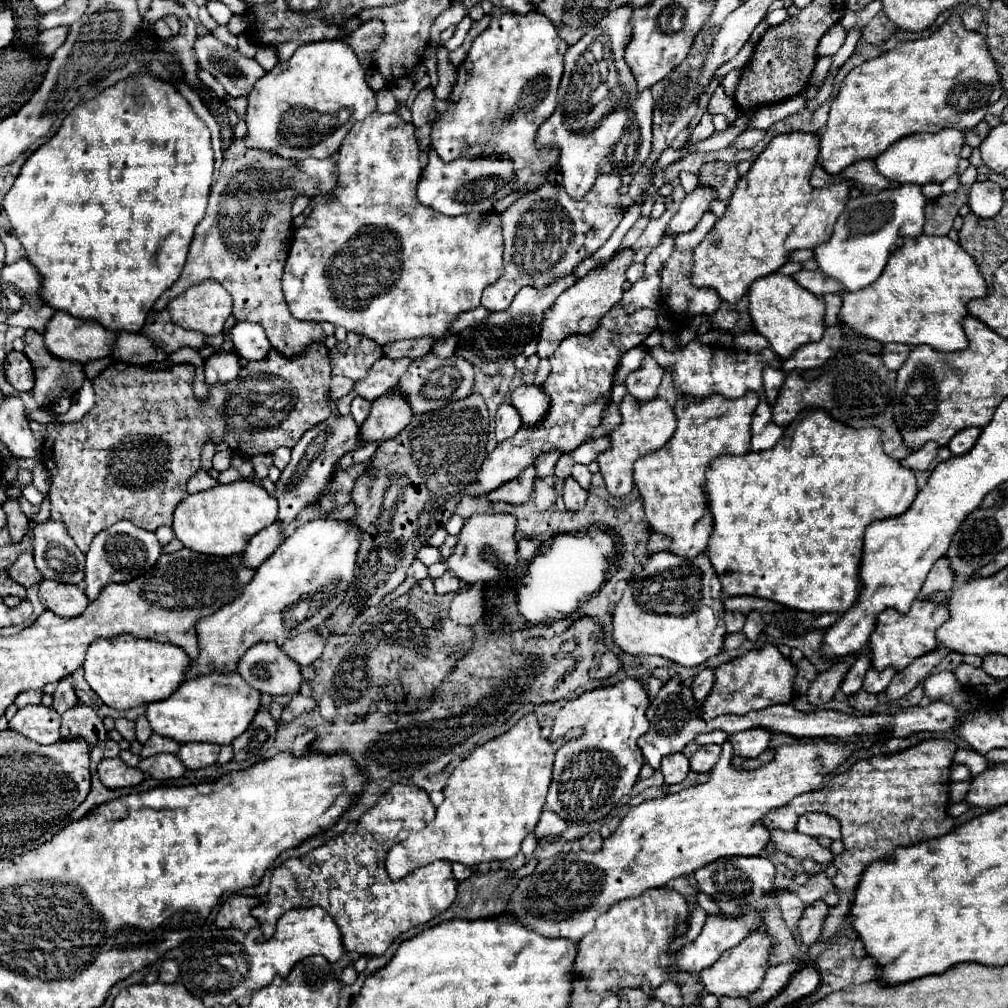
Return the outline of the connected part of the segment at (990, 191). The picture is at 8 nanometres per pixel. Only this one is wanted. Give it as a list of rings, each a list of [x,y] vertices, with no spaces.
[[[973,183],[969,193],[969,207],[981,219],[991,219],[1003,207],[1003,189],[997,183]]]

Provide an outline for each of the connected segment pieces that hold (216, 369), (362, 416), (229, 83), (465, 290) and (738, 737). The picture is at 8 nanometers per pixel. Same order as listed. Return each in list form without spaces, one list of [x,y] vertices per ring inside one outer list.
[[[213,353],[205,361],[205,383],[215,385],[233,381],[239,375],[239,369],[241,363],[235,353]]]
[[[355,397],[355,399],[351,401],[351,415],[353,415],[353,419],[355,419],[355,423],[357,423],[359,427],[361,427],[363,421],[367,419],[369,409],[371,409],[371,403],[365,401],[365,399],[361,399],[361,397]]]
[[[213,33],[199,35],[195,41],[195,53],[205,71],[209,71],[227,91],[229,97],[247,97],[265,69],[249,57],[243,57],[237,49],[221,43]]]
[[[371,113],[365,121],[357,121],[351,131],[347,133],[341,149],[339,149],[339,185],[333,189],[337,195],[333,201],[325,201],[327,195],[319,195],[311,199],[311,213],[305,219],[305,223],[295,231],[295,239],[289,251],[289,259],[285,265],[285,275],[283,275],[283,293],[285,301],[289,305],[289,311],[293,317],[307,319],[307,321],[329,321],[333,325],[341,325],[347,331],[361,333],[381,347],[399,341],[399,339],[421,339],[421,337],[445,337],[449,335],[447,327],[449,323],[469,311],[475,309],[481,303],[481,293],[487,285],[495,283],[503,275],[503,237],[501,237],[501,217],[497,213],[467,213],[459,217],[447,217],[443,213],[437,213],[417,201],[417,183],[421,177],[421,165],[419,165],[419,147],[415,139],[415,127],[411,123],[405,123],[401,117],[395,113],[381,115],[381,113]]]
[[[749,729],[735,735],[729,735],[729,743],[733,747],[733,755],[741,759],[755,759],[769,747],[771,733],[763,729]]]

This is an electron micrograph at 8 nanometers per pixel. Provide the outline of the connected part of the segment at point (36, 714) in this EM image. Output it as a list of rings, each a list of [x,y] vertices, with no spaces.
[[[31,705],[19,709],[9,721],[9,727],[41,745],[51,745],[61,739],[61,715],[53,707],[45,705]]]

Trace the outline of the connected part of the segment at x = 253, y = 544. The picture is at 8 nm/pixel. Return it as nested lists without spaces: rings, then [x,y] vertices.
[[[277,523],[269,525],[267,529],[257,533],[249,541],[247,549],[241,555],[243,557],[243,565],[247,565],[249,569],[257,569],[263,563],[263,559],[267,559],[279,547],[281,541],[283,541],[283,533],[279,531],[279,525]]]

